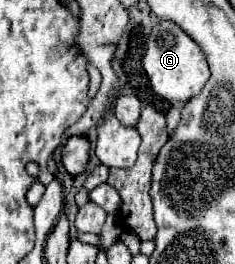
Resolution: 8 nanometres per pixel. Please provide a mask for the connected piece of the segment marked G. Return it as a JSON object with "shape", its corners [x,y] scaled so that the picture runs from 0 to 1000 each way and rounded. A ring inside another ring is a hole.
{"shape":[[[685,76],[668,98],[643,106],[609,258],[643,303],[651,341],[719,386],[796,386],[804,371],[838,364],[889,303],[889,250],[855,174],[813,136],[796,136],[745,83],[719,76]]]}

